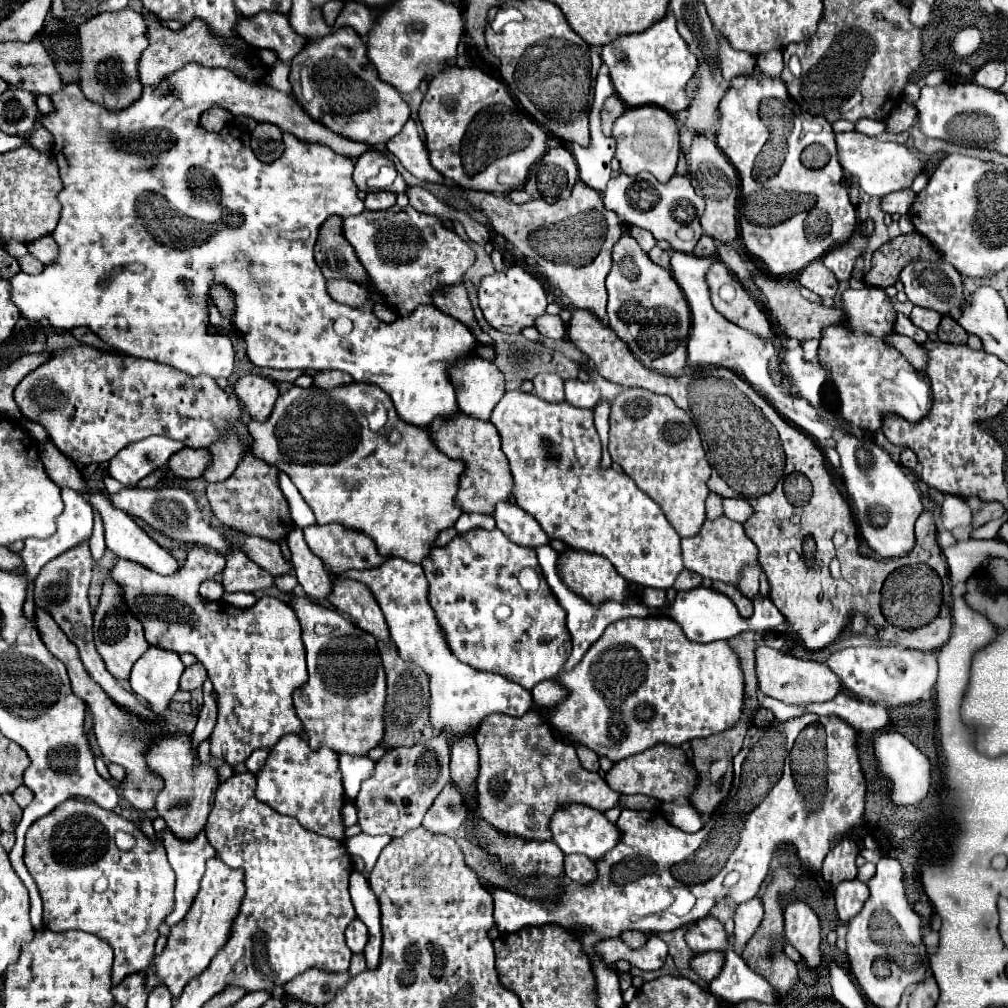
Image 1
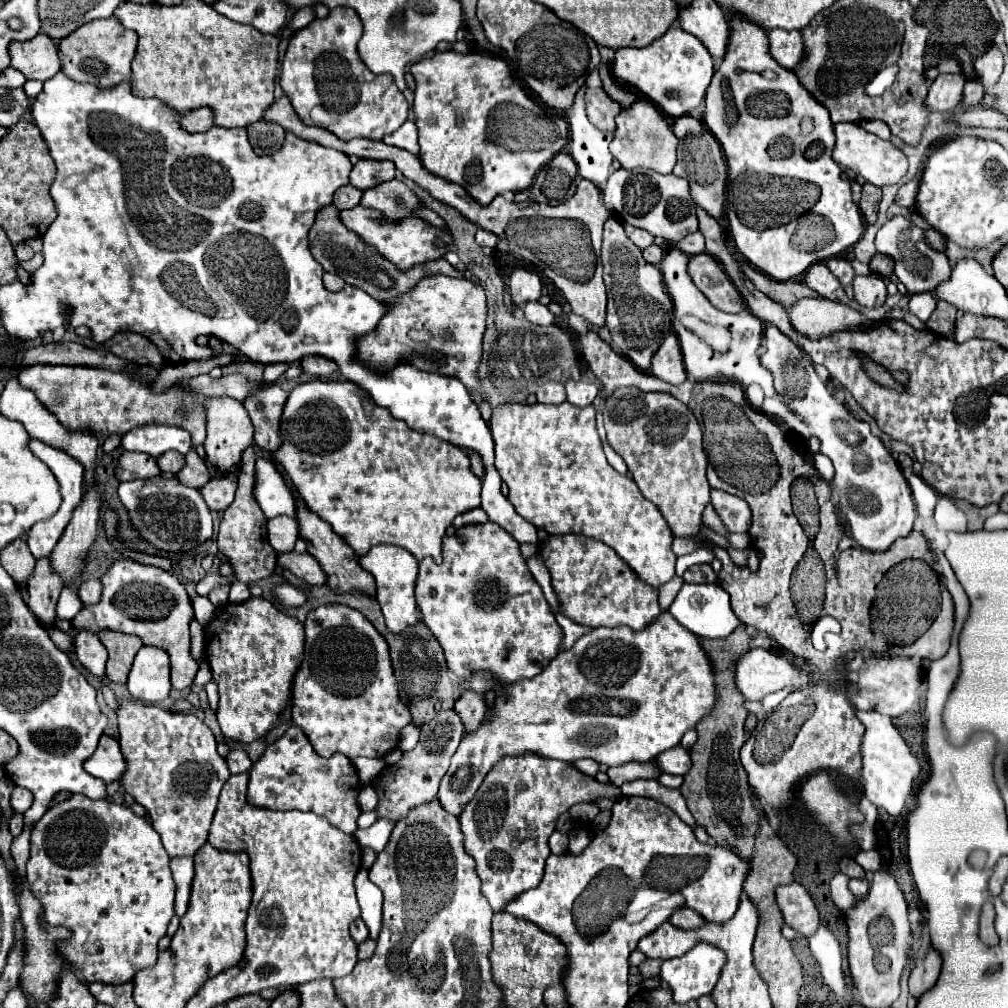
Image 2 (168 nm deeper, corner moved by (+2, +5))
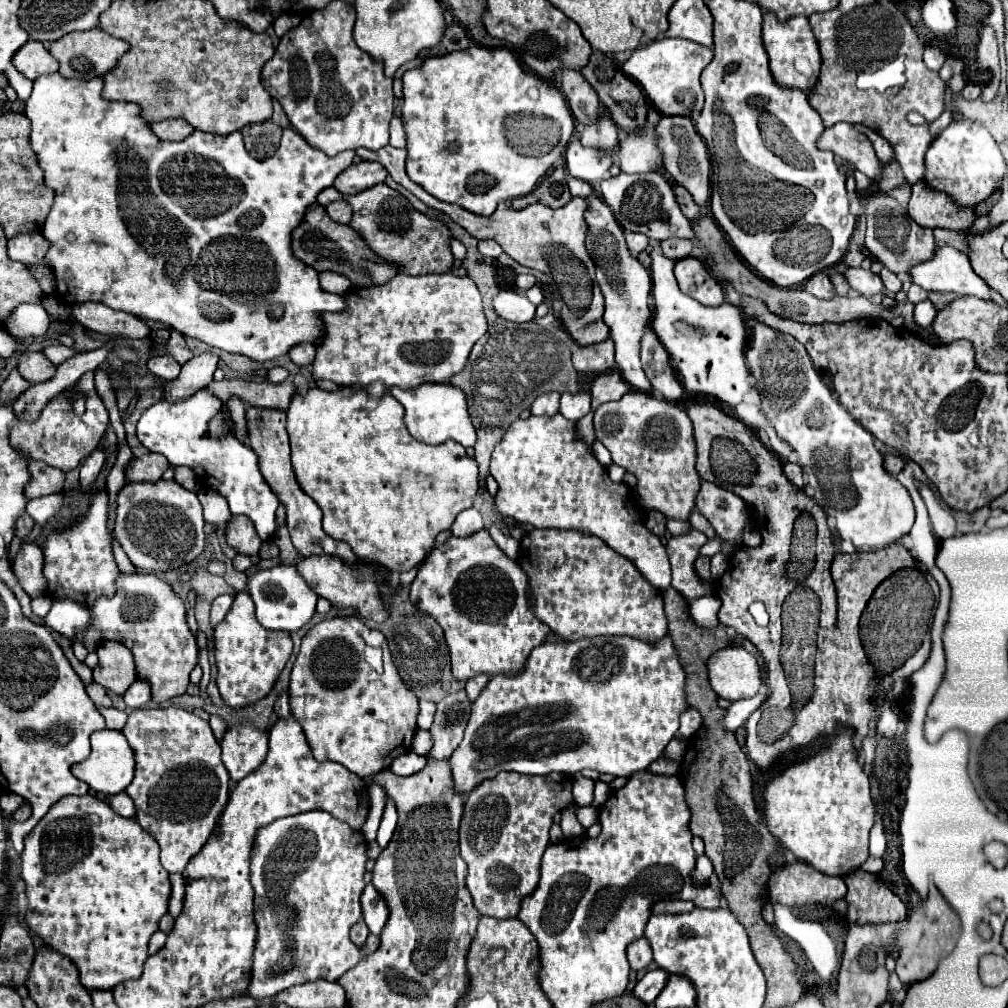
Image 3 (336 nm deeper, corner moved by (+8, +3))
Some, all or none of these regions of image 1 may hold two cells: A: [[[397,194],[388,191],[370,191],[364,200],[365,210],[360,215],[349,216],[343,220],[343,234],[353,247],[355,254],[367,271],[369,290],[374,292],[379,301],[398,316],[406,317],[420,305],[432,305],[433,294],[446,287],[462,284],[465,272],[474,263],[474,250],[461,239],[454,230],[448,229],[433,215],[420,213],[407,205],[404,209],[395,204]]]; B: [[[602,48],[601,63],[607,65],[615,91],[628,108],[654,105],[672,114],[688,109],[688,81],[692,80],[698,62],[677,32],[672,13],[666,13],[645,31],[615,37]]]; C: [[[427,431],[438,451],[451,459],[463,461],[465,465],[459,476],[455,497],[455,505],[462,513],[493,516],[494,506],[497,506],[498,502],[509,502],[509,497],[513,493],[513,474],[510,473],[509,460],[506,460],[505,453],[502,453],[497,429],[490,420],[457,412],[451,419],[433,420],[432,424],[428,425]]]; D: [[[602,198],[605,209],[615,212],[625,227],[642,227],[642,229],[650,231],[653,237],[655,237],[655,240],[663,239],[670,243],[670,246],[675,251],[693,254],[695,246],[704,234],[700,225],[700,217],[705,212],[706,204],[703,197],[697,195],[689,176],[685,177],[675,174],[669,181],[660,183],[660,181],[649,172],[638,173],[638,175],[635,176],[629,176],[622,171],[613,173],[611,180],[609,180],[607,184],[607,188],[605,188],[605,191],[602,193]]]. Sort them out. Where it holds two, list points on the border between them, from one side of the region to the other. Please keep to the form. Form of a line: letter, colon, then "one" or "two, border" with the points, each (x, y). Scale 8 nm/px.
A: two, border (395, 204), (382, 210), (366, 208)
B: one
C: one
D: one

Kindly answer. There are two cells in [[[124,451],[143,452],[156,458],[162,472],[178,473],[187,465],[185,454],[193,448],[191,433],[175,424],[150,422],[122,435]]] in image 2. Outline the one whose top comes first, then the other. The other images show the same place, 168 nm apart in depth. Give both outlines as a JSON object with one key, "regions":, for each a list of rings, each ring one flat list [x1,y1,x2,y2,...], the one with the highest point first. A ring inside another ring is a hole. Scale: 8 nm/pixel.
{"regions":[[[150,422,122,435,120,445,124,451,143,452,153,458,168,451,179,452,185,457,193,448,193,441,186,428,175,424]],[[168,451,156,458,156,464,162,472,178,473,183,466,187,465,185,457,179,452]]]}

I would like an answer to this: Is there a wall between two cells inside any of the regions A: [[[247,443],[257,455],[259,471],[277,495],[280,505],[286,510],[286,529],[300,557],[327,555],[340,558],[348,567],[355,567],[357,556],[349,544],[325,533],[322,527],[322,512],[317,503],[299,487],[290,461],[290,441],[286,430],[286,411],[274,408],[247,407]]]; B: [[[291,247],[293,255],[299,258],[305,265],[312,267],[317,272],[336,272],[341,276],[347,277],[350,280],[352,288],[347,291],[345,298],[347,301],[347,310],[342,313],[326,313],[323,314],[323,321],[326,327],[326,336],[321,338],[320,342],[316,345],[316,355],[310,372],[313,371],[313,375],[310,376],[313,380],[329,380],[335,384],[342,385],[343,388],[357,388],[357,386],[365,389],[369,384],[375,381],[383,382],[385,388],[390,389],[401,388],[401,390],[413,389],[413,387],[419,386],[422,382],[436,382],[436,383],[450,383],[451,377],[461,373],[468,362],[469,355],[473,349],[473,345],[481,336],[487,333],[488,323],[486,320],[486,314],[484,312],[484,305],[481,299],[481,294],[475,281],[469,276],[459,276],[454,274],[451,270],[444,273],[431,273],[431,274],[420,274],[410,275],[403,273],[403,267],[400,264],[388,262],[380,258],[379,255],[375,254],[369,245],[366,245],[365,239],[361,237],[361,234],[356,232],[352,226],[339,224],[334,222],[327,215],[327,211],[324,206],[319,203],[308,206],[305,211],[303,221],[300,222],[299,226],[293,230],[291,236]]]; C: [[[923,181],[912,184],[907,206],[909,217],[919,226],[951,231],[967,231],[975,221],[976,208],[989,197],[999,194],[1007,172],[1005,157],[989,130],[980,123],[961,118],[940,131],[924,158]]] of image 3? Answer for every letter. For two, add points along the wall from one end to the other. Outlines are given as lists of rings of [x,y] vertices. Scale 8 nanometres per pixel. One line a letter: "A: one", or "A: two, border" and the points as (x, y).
A: one
B: two, border (402, 271), (380, 285), (352, 287)
C: two, border (921, 181), (932, 189), (943, 191), (959, 206), (969, 207), (974, 210)

